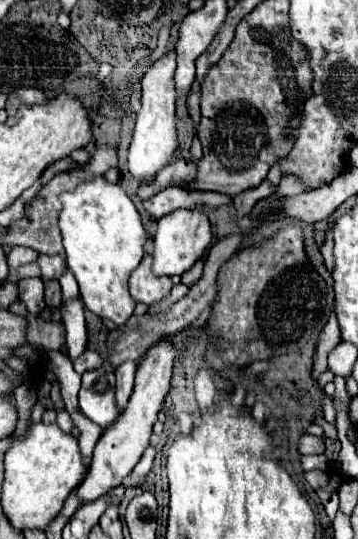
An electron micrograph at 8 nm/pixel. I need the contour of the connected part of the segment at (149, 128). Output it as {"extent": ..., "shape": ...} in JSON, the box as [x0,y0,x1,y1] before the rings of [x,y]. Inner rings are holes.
{"extent":[128,51,176,183],"shape":[[[170,51],[166,57],[158,59],[142,77],[142,109],[136,117],[134,137],[128,153],[128,169],[134,179],[142,183],[150,183],[156,173],[168,165],[174,149],[176,149],[176,87],[174,87],[174,69],[176,69],[176,53]]]}

